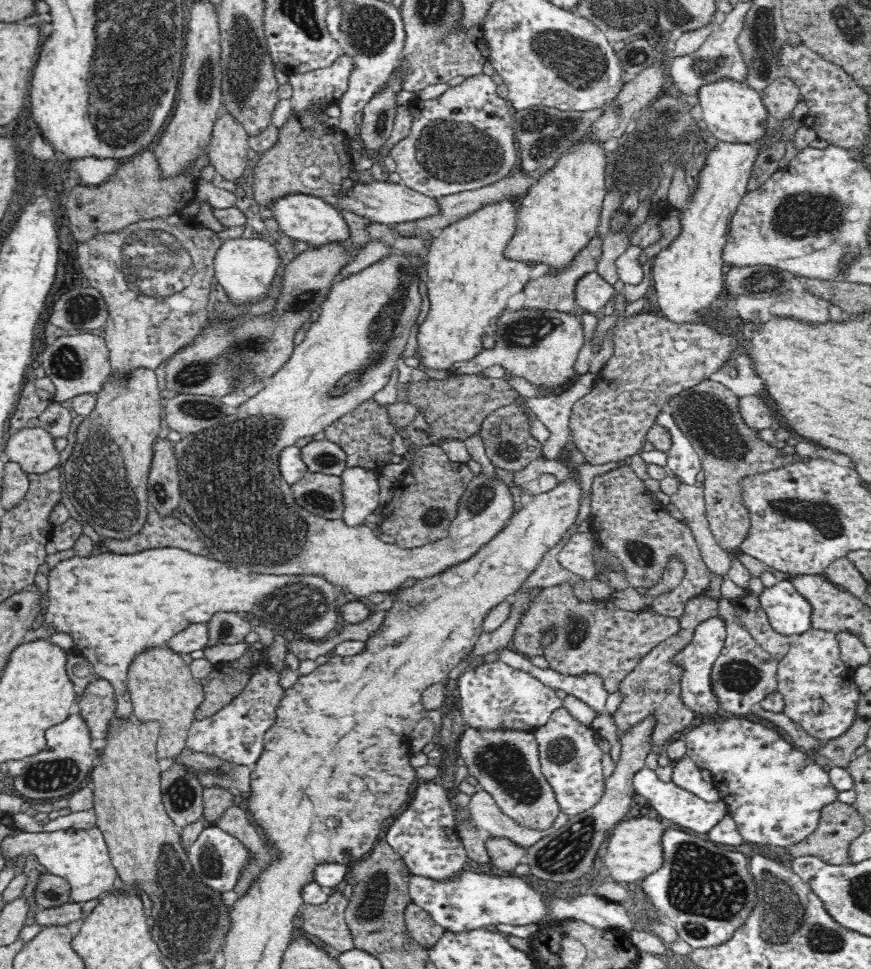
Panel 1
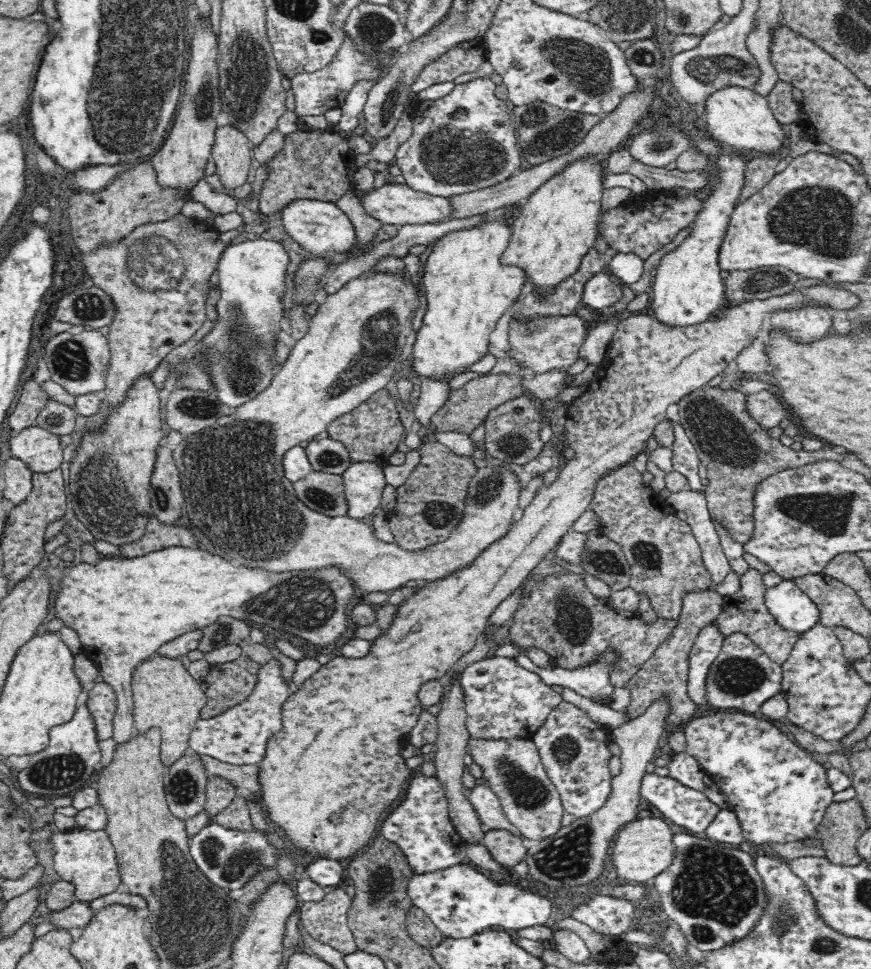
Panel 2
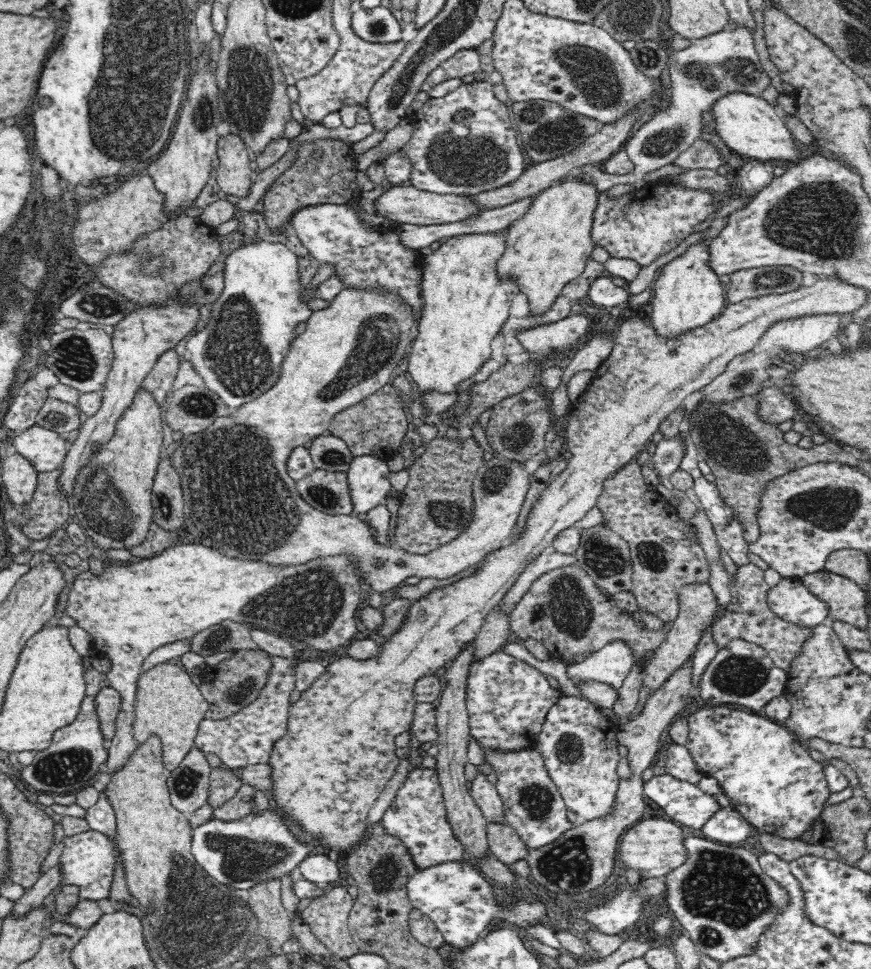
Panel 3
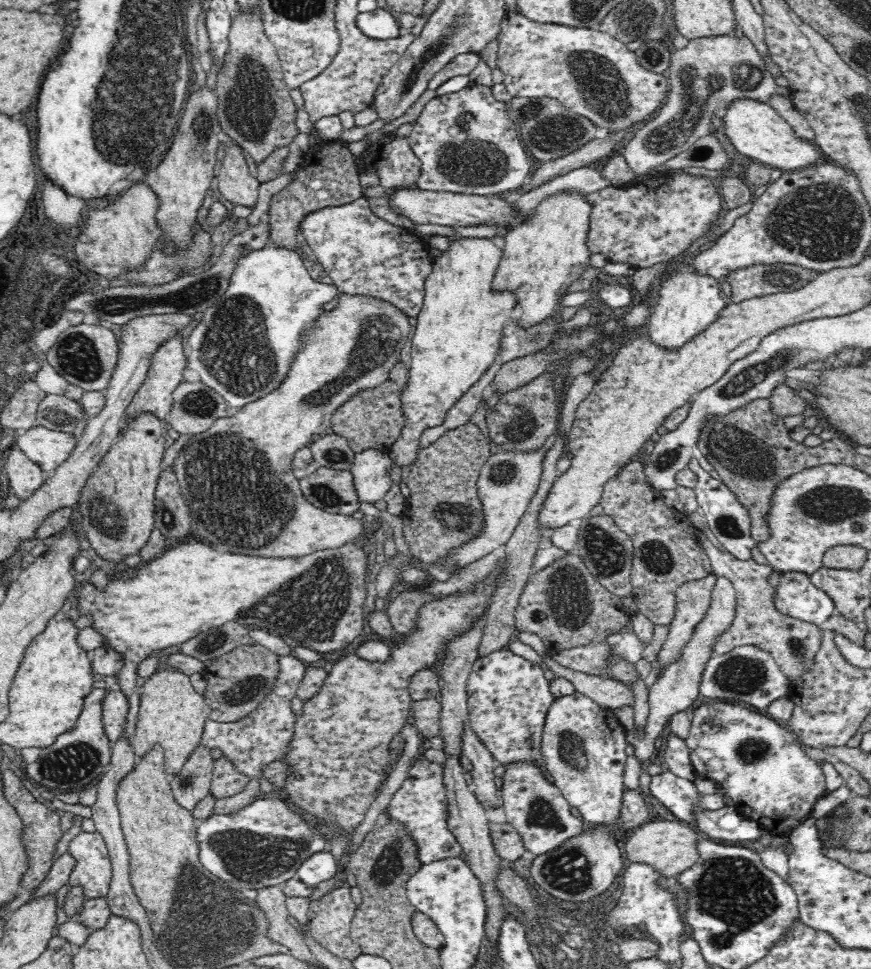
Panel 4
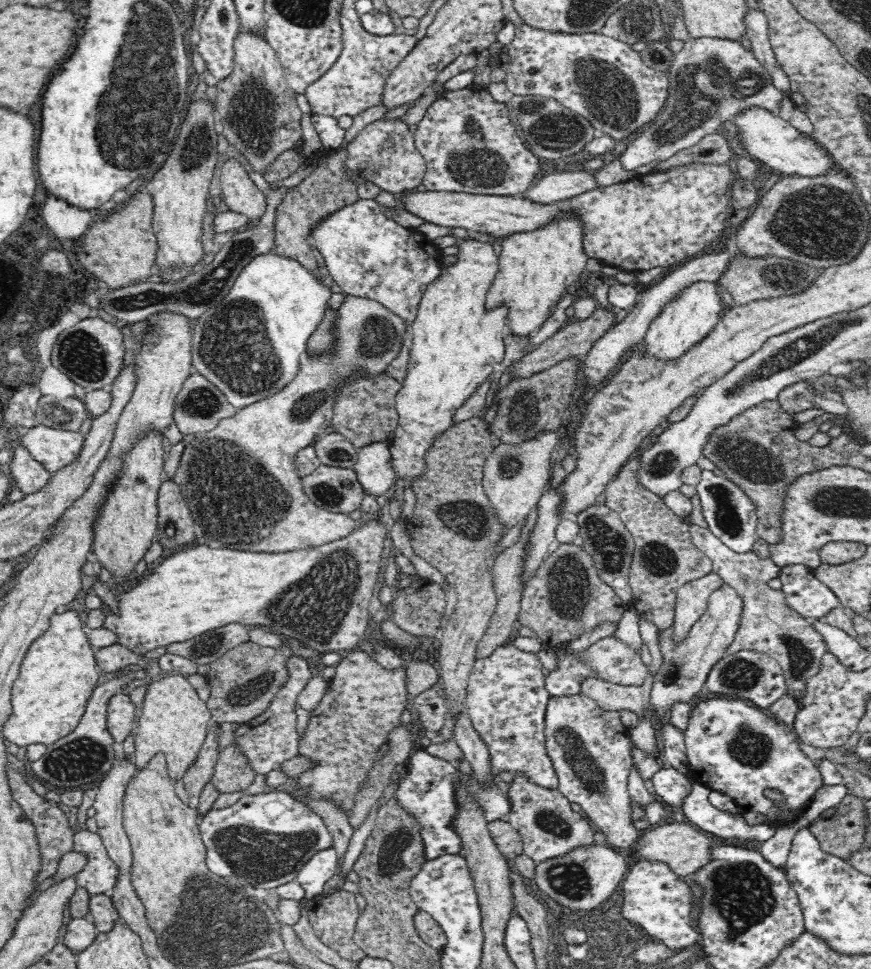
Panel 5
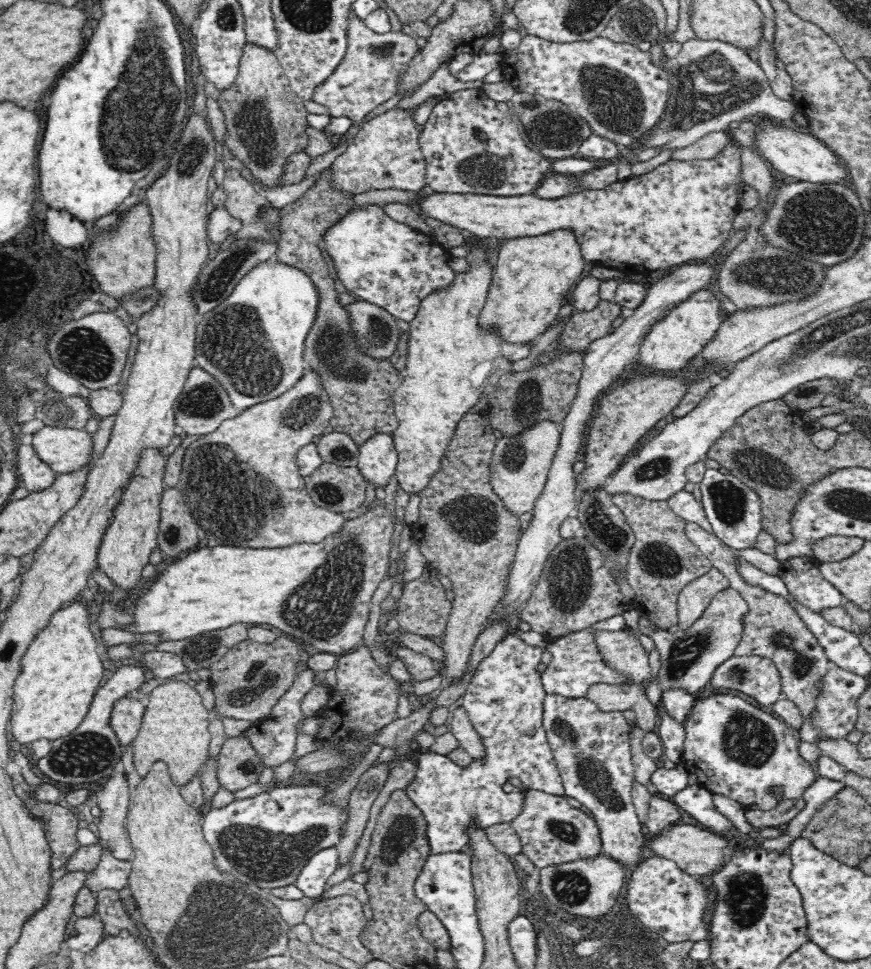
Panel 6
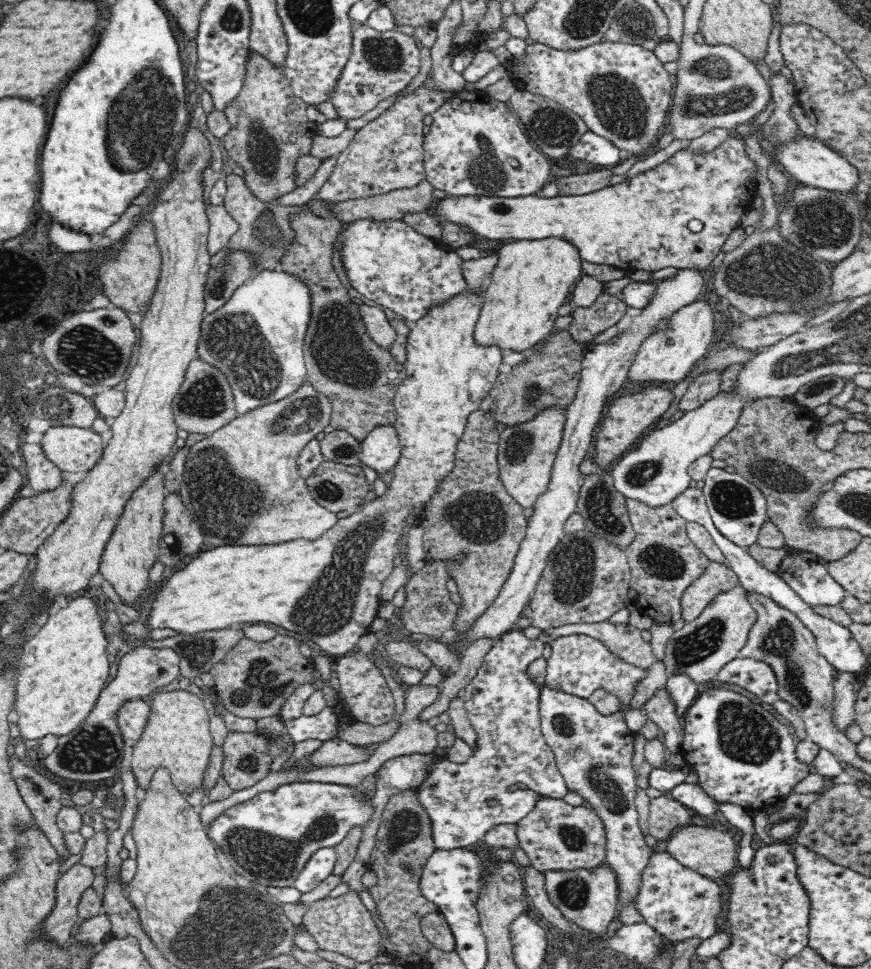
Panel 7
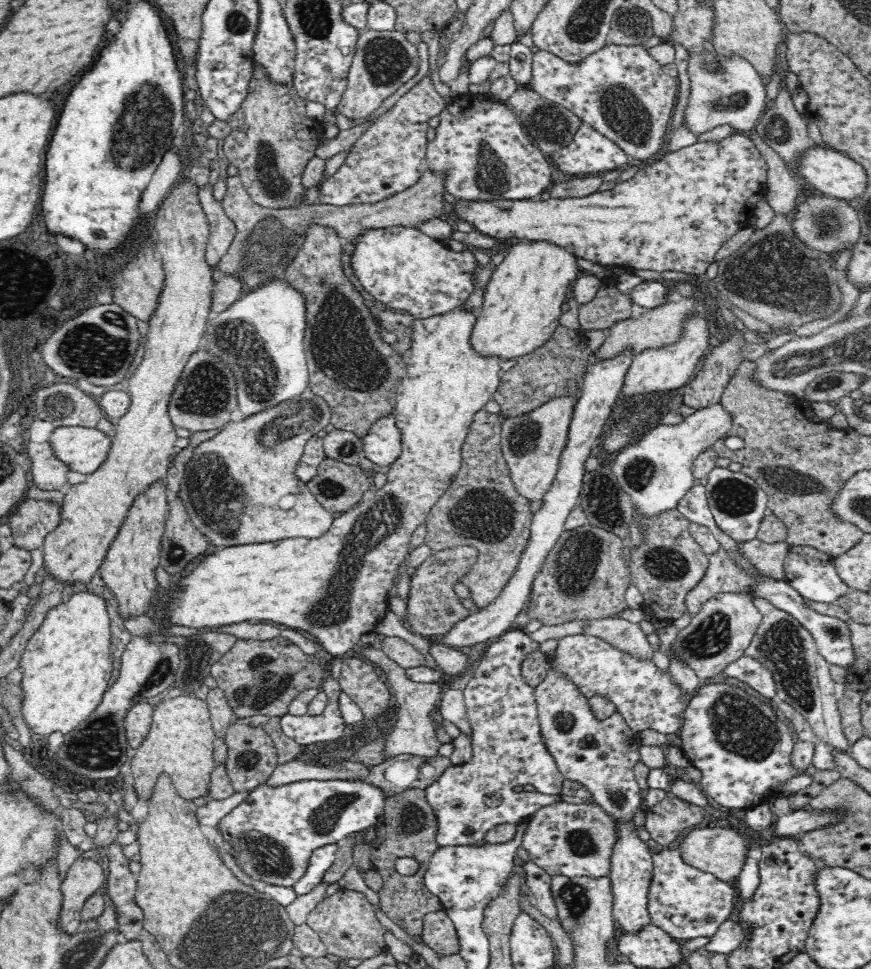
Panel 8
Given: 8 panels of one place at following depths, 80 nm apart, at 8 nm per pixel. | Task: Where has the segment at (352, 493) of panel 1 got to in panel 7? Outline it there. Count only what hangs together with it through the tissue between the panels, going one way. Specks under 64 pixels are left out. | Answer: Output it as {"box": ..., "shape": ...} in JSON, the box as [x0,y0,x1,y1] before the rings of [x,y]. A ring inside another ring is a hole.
{"box":[360,424,401,474],"shape":[[[379,424],[361,442],[360,464],[377,474],[388,474],[396,466],[400,454],[401,448],[394,426]]]}

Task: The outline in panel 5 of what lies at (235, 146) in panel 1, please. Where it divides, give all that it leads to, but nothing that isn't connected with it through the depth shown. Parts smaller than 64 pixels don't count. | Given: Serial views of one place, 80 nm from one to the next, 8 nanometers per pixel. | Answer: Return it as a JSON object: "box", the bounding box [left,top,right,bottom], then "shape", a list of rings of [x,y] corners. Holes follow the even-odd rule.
{"box":[219,157,266,220],"shape":[[[228,157],[224,162],[219,183],[223,208],[240,212],[250,220],[264,214],[266,197],[250,179],[238,159]]]}

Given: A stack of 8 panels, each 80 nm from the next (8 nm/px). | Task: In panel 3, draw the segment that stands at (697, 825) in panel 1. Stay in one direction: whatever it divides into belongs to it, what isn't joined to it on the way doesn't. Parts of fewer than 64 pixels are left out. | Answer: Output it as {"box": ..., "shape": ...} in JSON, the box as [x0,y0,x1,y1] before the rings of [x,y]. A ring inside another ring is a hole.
{"box":[643,773,721,830],"shape":[[[668,773],[644,781],[643,794],[687,830],[700,830],[721,807],[714,796]]]}

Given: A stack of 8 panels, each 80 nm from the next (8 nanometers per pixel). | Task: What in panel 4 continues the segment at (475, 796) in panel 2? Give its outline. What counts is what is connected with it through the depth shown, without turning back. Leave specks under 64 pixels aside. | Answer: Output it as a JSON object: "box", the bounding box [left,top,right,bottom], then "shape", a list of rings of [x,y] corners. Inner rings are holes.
{"box":[461,724,503,810],"shape":[[[466,724],[461,738],[461,747],[464,756],[472,762],[472,786],[470,789],[484,810],[496,810],[503,806],[497,794],[498,788],[494,783],[492,768],[498,766],[495,756],[482,743],[480,737],[472,731],[470,724]]]}

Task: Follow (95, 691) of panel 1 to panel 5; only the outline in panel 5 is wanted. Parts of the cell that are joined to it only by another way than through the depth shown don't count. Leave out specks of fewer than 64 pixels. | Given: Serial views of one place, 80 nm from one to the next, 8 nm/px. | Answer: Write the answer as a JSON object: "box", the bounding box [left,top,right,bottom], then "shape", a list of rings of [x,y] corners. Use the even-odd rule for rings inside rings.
{"box":[106,693,136,742],"shape":[[[116,693],[108,700],[106,710],[107,731],[116,742],[123,742],[130,734],[130,728],[135,726],[136,706],[130,701],[128,695]]]}

